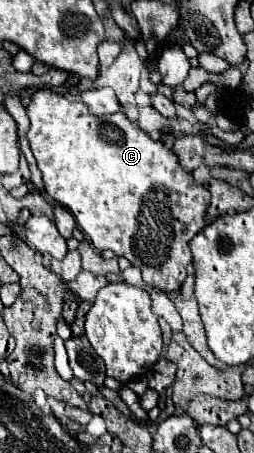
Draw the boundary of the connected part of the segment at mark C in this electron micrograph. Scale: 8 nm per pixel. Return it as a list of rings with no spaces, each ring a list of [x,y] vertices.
[[[37,90],[33,96],[31,96],[31,102],[27,106],[27,116],[31,120],[31,128],[27,132],[27,140],[31,144],[31,152],[37,160],[37,166],[43,174],[43,184],[45,184],[45,190],[47,194],[57,200],[61,206],[65,206],[73,216],[75,220],[79,222],[79,228],[85,232],[85,236],[91,240],[91,244],[97,248],[97,250],[113,250],[117,256],[125,256],[133,266],[139,266],[141,272],[143,272],[143,280],[147,282],[147,286],[151,288],[159,288],[161,292],[175,292],[183,286],[185,278],[187,278],[187,270],[185,270],[185,264],[191,262],[191,250],[189,250],[189,242],[193,240],[193,236],[199,234],[199,230],[205,226],[205,210],[209,206],[209,190],[195,184],[193,176],[185,170],[181,170],[179,162],[177,162],[177,156],[167,150],[161,142],[155,142],[151,140],[139,126],[131,124],[127,120],[127,116],[123,112],[115,112],[115,114],[105,114],[105,116],[95,116],[89,112],[89,106],[85,102],[73,102],[57,92],[51,92],[51,90]]]

